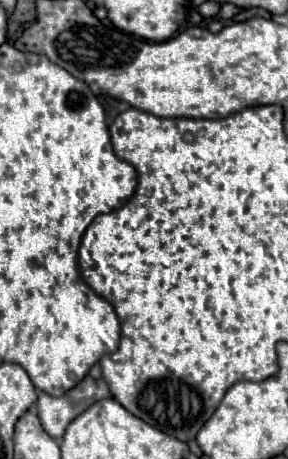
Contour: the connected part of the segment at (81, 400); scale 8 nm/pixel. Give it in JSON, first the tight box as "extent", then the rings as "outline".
{"extent":[37,376,111,438],"outline":[[[91,376],[83,378],[73,390],[69,390],[59,398],[39,392],[39,398],[37,398],[39,420],[51,438],[61,438],[71,420],[75,420],[91,404],[103,398],[111,398],[111,392],[105,380],[95,380]]]}

